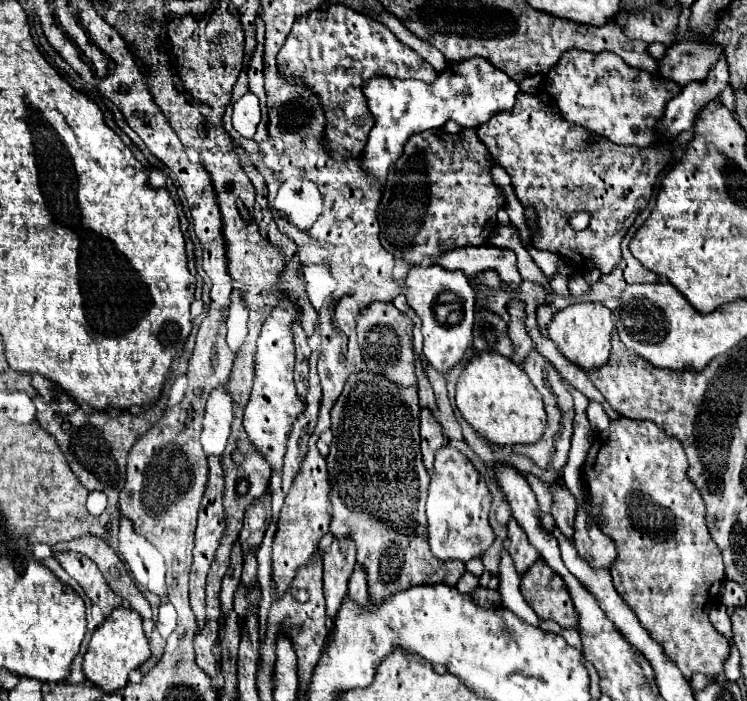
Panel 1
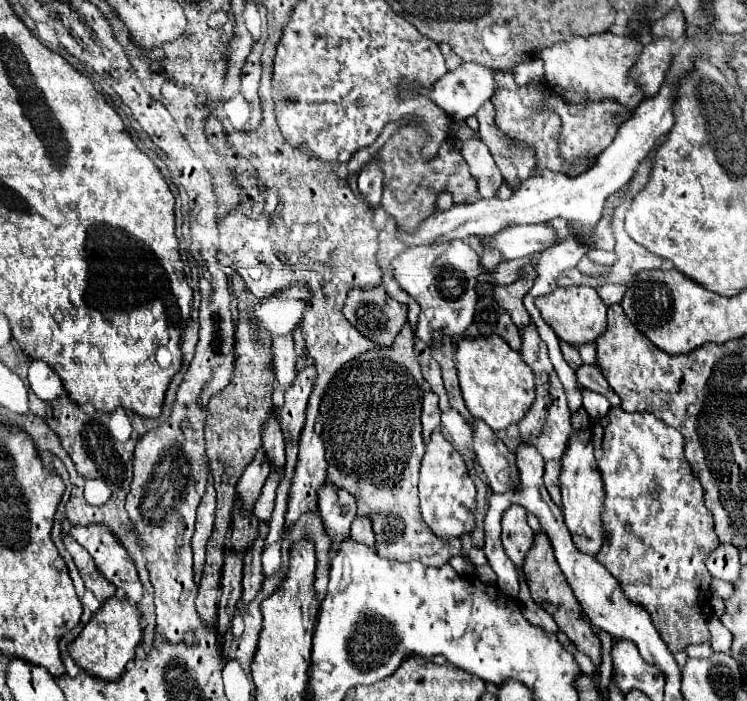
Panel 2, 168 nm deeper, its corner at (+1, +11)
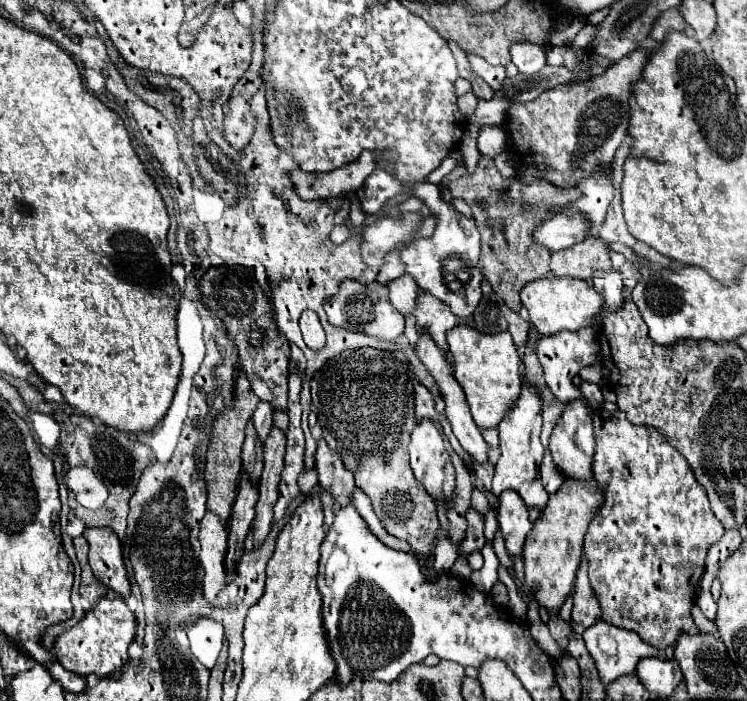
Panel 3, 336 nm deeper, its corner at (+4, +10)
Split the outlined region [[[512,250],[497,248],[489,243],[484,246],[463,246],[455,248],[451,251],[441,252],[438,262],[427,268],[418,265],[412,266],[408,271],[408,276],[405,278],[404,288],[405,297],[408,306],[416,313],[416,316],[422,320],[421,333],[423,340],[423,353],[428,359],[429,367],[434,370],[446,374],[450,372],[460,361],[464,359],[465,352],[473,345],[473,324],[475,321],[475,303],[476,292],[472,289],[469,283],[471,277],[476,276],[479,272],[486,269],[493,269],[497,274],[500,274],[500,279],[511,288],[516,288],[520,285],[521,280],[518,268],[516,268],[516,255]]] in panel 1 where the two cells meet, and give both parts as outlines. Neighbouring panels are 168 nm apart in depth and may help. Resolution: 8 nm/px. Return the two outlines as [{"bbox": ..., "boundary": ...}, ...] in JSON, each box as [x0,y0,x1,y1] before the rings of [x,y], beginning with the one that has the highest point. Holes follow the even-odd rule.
[{"bbox":[437,243,521,288],"boundary":[[[489,243],[484,246],[463,246],[451,251],[441,252],[437,264],[448,271],[463,272],[467,278],[476,276],[486,269],[500,274],[500,279],[511,288],[520,285],[521,280],[516,268],[516,255],[512,250],[497,248]]]},{"bbox":[404,263,476,374],"boundary":[[[437,263],[427,268],[418,265],[412,266],[405,278],[404,288],[408,306],[422,320],[421,333],[423,340],[423,353],[428,359],[429,367],[446,374],[464,359],[465,352],[473,345],[473,324],[475,321],[476,292],[469,283],[469,278],[463,272],[448,271]]]}]

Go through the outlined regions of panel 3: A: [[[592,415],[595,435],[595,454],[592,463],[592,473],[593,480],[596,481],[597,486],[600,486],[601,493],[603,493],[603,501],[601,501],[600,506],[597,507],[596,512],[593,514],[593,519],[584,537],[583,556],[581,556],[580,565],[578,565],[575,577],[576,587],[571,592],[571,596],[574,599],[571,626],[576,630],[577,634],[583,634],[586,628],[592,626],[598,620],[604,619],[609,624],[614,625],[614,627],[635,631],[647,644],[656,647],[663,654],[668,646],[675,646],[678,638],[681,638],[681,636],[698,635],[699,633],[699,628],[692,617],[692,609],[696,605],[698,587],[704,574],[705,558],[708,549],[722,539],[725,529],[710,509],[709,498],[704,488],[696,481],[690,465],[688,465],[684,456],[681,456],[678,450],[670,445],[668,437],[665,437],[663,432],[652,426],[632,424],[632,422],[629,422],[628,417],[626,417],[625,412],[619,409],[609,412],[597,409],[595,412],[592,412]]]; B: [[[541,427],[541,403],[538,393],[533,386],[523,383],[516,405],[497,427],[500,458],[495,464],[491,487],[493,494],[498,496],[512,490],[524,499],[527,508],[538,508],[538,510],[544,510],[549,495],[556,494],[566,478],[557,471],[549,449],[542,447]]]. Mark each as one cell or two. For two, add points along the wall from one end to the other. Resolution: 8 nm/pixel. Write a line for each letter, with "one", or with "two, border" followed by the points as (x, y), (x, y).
A: two, border (583, 555), (588, 564), (587, 576), (589, 585), (599, 605), (601, 618)
B: two, border (545, 449), (539, 466), (539, 477), (548, 495)

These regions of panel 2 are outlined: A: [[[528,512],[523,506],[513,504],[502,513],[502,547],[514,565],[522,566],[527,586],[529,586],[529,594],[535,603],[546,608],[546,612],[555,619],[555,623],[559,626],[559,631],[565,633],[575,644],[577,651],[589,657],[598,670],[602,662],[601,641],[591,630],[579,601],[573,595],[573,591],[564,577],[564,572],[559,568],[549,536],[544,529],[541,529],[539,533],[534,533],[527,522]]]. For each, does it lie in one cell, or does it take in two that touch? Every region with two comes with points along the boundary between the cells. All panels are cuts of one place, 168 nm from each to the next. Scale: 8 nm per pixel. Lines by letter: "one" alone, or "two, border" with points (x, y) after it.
A: two, border (535, 533), (532, 545), (523, 559), (522, 566)

